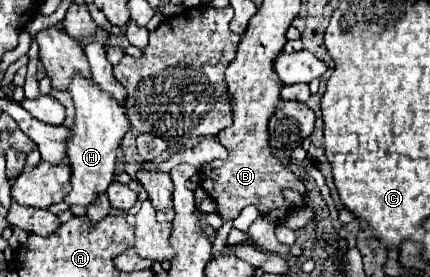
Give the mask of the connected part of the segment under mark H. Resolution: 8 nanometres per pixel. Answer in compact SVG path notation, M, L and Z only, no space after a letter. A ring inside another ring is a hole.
M81 75L71 81L69 93L73 95L77 115L75 129L71 129L73 137L67 145L67 155L71 159L71 193L65 197L65 203L89 207L97 195L105 193L111 185L115 177L115 153L123 135L131 129L131 123L109 93L101 91L93 81Z

